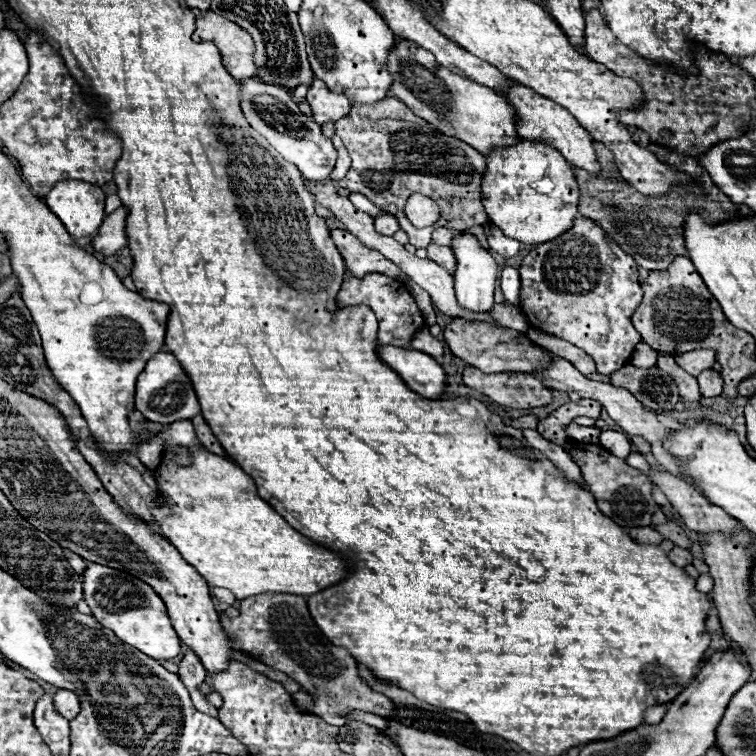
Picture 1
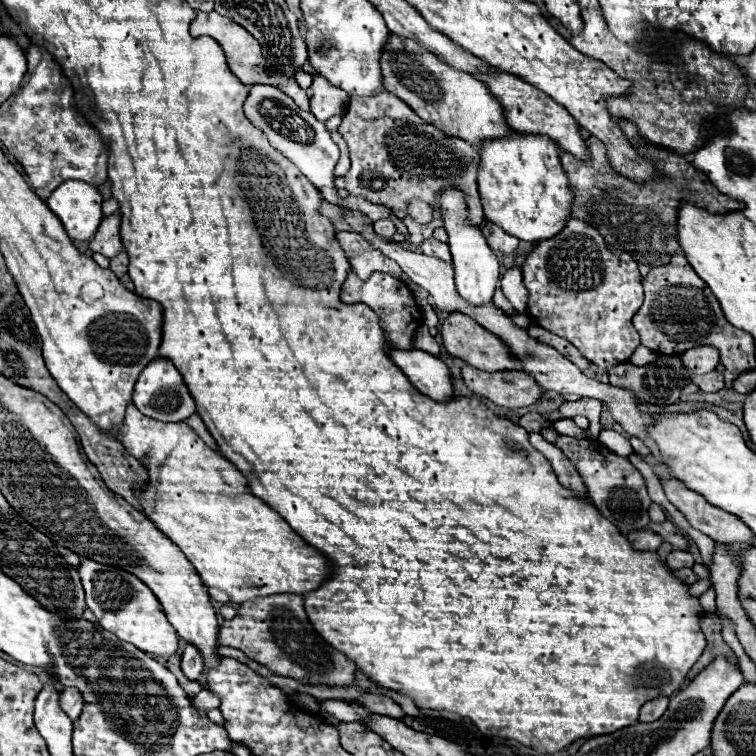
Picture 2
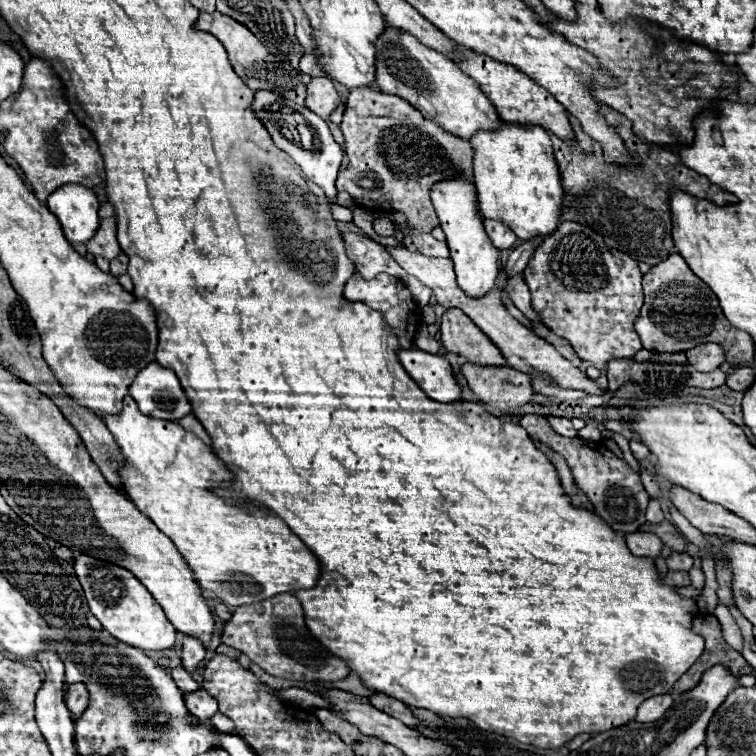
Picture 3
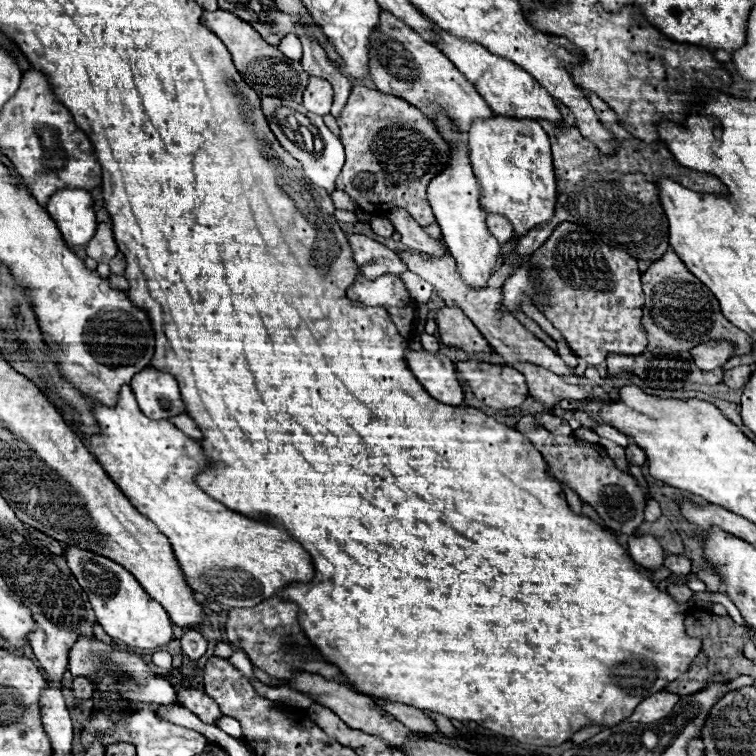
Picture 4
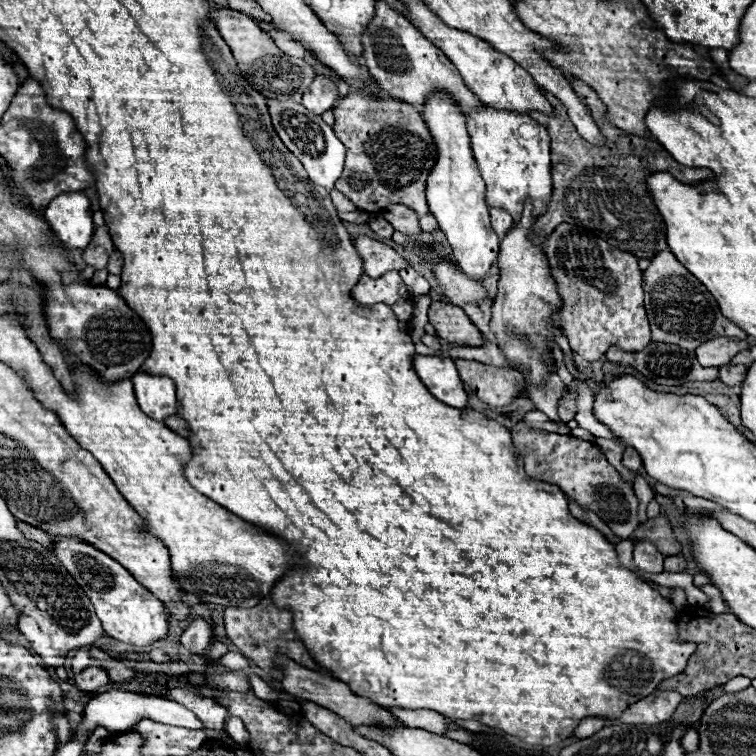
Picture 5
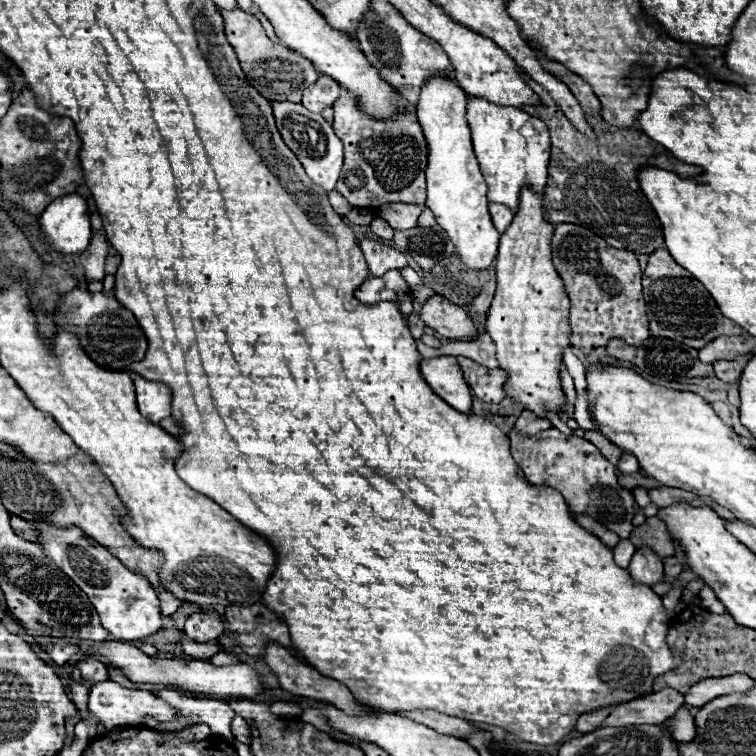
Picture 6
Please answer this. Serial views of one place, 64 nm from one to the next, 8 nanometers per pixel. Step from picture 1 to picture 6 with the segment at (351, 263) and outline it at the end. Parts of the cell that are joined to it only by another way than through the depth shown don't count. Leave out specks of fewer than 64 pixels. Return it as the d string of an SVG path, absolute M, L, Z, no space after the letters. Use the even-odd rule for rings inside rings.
M362 240L360 250L366 258L366 264L368 264L368 270L372 276L382 276L388 270L400 270L400 268L408 266L408 260L402 252L398 252L390 246L384 246L380 242Z

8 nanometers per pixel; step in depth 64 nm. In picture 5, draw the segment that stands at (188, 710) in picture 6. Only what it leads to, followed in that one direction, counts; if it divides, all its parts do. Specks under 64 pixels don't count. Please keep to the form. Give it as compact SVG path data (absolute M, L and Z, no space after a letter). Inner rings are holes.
M172 688L168 692L168 698L186 706L188 710L192 710L206 728L214 728L222 734L224 732L224 720L230 716L222 706L218 706L218 702L214 702L212 698L206 698L206 696L200 696L196 694L194 690L188 690L188 688Z

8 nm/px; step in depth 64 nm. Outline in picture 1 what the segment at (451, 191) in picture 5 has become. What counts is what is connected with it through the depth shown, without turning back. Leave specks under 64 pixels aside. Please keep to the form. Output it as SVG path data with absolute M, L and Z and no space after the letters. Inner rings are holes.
M460 234L458 238L454 238L452 250L458 262L458 268L454 274L454 290L456 290L458 304L472 312L490 312L494 306L494 286L496 286L496 274L498 274L496 260L490 256L490 252L480 248L478 240L470 234Z

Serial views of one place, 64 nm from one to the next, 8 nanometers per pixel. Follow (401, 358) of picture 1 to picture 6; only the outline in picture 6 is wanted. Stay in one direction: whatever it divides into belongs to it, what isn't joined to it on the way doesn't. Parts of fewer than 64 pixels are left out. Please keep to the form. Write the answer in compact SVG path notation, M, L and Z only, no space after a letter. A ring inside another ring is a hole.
M454 356L424 358L420 360L420 372L434 394L438 394L446 404L450 404L458 412L470 412L472 394Z

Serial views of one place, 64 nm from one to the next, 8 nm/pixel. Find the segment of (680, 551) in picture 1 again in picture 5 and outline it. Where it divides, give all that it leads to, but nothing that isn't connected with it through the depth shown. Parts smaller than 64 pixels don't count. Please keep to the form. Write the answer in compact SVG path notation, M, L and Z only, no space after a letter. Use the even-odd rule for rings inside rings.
M666 556L664 558L664 570L666 572L684 572L686 560L682 556Z

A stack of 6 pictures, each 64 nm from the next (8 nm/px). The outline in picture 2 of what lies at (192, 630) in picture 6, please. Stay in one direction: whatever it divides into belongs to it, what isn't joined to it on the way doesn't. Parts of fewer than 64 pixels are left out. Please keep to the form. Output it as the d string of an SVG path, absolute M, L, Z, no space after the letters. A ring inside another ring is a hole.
M188 644L184 654L182 654L182 664L180 664L184 676L192 682L198 682L200 676L204 674L204 662L202 662L202 654L192 646Z

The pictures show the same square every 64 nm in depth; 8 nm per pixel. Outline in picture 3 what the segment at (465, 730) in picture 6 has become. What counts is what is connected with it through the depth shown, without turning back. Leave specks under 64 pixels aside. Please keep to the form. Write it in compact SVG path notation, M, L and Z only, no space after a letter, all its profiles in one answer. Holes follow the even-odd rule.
M370 696L368 700L370 700L370 704L374 704L378 710L382 710L382 712L386 712L386 714L390 714L390 716L402 720L406 726L416 726L416 724L418 724L418 720L412 716L412 712L410 712L402 702L394 700L394 698L390 698L390 696Z

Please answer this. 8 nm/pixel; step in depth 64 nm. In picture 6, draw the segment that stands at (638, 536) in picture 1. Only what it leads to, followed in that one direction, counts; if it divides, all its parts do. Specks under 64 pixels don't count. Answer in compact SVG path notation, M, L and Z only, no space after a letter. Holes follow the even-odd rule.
M646 548L636 550L628 572L638 584L646 584L646 586L658 584L660 578L664 576L662 560L658 558L658 554L654 554L652 550L646 550Z

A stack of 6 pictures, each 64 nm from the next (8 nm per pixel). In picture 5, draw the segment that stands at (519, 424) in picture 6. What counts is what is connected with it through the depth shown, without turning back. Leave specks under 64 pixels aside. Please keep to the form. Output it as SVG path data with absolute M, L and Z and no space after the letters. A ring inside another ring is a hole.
M534 410L534 412L528 412L524 416L524 422L530 426L530 428L538 428L538 430L546 430L546 432L554 432L554 434L570 434L570 428L566 424L556 424L552 422L544 412L540 410Z

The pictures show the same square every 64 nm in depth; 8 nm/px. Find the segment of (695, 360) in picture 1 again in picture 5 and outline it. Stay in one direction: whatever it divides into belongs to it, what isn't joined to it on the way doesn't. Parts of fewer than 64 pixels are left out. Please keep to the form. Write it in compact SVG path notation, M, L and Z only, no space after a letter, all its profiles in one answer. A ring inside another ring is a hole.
M714 338L710 342L704 342L702 346L698 346L696 358L700 362L700 366L706 368L720 368L730 364L730 360L742 352L750 348L750 340L734 340L734 338Z

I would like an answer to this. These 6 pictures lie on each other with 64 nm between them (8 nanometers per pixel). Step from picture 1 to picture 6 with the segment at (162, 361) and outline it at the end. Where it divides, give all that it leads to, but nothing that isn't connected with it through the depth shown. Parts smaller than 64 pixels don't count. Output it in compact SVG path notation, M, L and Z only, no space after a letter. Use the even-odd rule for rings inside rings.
M134 376L134 386L136 386L138 408L144 418L148 418L152 422L160 422L172 414L172 410L170 410L172 392L164 382Z

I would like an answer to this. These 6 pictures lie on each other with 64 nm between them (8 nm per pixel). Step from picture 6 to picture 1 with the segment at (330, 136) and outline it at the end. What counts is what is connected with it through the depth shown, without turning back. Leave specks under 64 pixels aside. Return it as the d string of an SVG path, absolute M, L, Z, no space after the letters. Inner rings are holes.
M238 80L238 84L240 84L240 106L250 126L258 134L262 134L282 154L282 158L292 162L302 172L304 178L316 182L328 178L336 164L336 148L332 146L332 140L322 136L320 126L298 110L290 94L280 86L264 84L260 80Z

